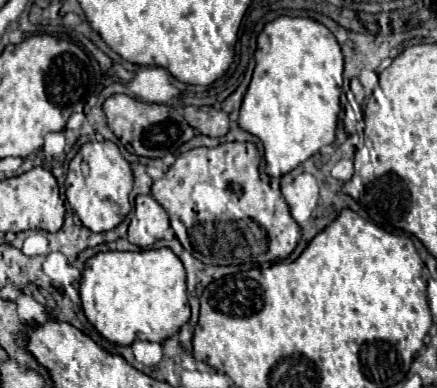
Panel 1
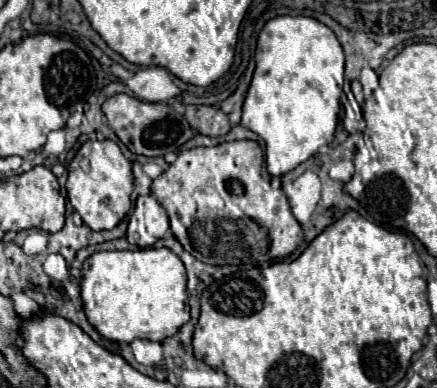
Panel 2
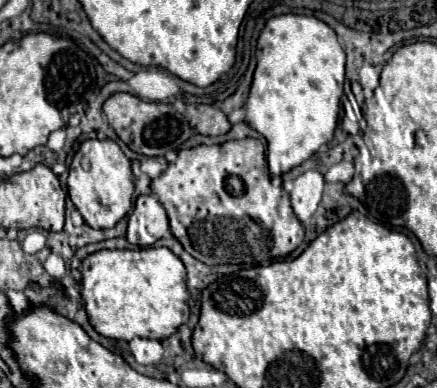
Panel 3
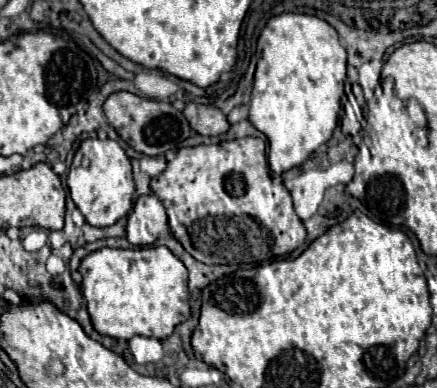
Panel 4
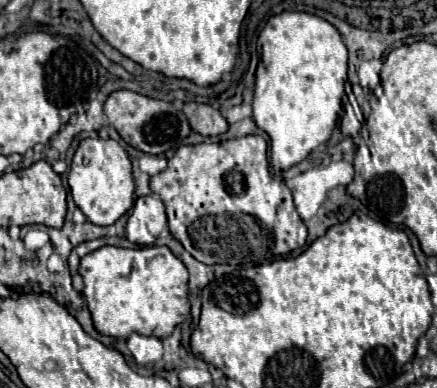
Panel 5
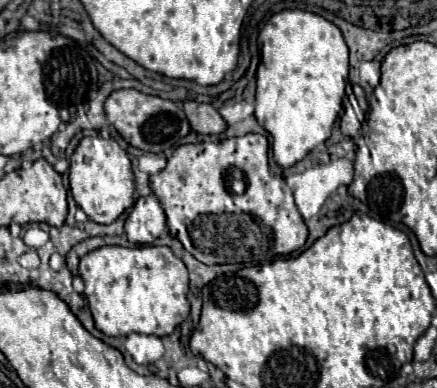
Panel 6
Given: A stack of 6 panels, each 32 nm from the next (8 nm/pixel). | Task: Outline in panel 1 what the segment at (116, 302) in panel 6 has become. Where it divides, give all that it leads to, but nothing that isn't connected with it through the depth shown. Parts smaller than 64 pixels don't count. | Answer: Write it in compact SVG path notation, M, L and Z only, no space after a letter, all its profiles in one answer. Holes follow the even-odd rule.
M170 248L140 252L100 252L82 270L82 310L88 322L112 344L130 346L134 340L162 344L190 320L186 272Z

